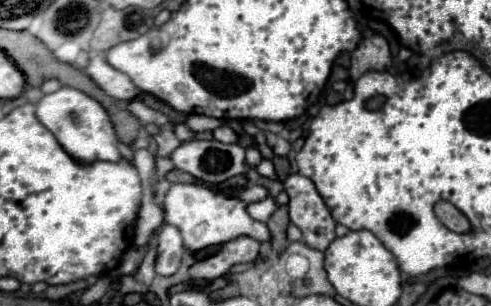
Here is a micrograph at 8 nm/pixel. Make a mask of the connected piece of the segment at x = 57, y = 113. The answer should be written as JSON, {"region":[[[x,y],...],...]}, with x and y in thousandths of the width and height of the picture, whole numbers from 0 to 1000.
{"region":[[[128,281],[124,294],[88,314],[75,333],[75,386],[84,392],[92,418],[100,418],[112,438],[120,471],[161,529],[173,529],[173,536],[193,529],[193,523],[238,529],[246,516],[238,490],[238,438],[230,425],[230,405],[218,366],[198,327],[181,320],[165,294]]]}

